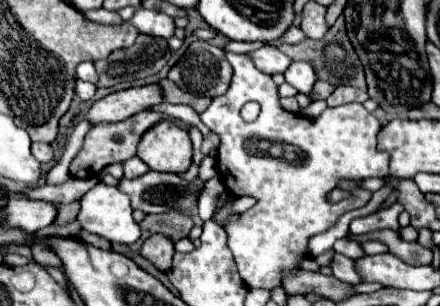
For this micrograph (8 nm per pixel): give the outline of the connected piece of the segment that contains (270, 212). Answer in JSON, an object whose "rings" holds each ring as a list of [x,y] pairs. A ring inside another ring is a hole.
{"rings":[[[225,51],[227,61],[233,67],[233,79],[227,89],[227,93],[215,97],[211,105],[201,113],[201,121],[215,131],[221,137],[221,145],[217,151],[217,171],[219,177],[231,197],[253,197],[257,205],[241,213],[235,221],[225,225],[227,233],[227,245],[235,255],[235,263],[239,269],[241,279],[247,283],[247,287],[255,289],[275,289],[283,283],[285,275],[297,273],[301,267],[301,259],[309,255],[307,243],[313,235],[327,231],[335,225],[335,221],[351,209],[359,209],[367,205],[371,199],[371,193],[353,187],[347,197],[347,201],[339,203],[327,203],[327,195],[339,185],[339,181],[363,181],[369,177],[387,177],[389,175],[389,153],[377,149],[377,135],[381,129],[381,123],[359,103],[339,105],[339,107],[327,107],[315,121],[307,119],[303,115],[289,113],[281,109],[277,85],[273,79],[265,73],[261,73],[255,63],[251,63],[251,57],[245,53],[229,53]],[[247,101],[257,101],[261,105],[261,113],[253,123],[243,121],[239,115],[241,107]],[[273,145],[287,145],[287,155],[273,155],[269,149]]]}

